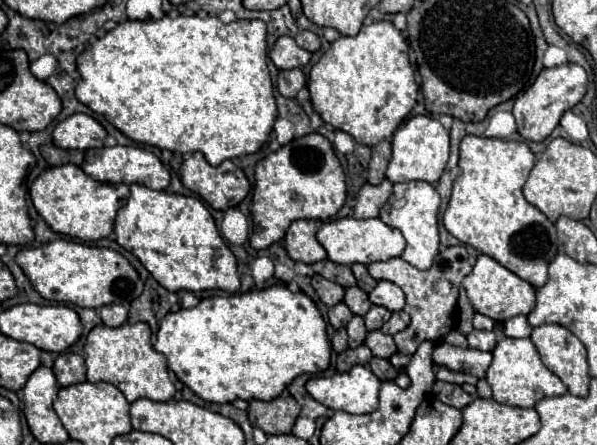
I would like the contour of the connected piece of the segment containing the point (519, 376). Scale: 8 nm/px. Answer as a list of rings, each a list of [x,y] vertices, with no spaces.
[[[501,337],[493,349],[493,361],[487,369],[485,379],[493,389],[495,401],[503,405],[513,405],[513,407],[533,407],[543,397],[567,393],[567,387],[561,383],[561,379],[543,365],[531,339]]]

